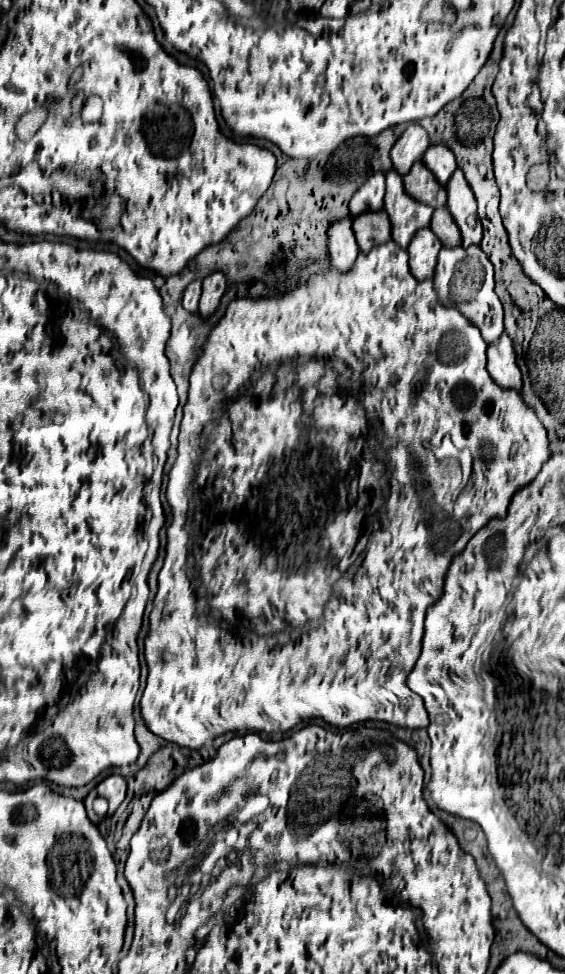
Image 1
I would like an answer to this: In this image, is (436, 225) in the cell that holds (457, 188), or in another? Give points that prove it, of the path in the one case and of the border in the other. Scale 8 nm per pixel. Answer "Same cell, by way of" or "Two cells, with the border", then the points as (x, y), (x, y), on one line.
Two cells, with the border (447, 206), (448, 211), (450, 211), (452, 217), (455, 219), (456, 225), (460, 228), (462, 238), (461, 246)

